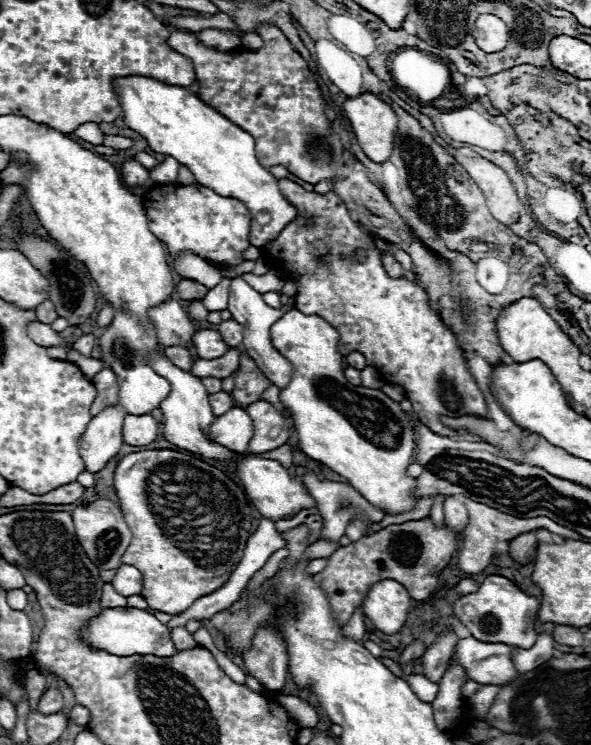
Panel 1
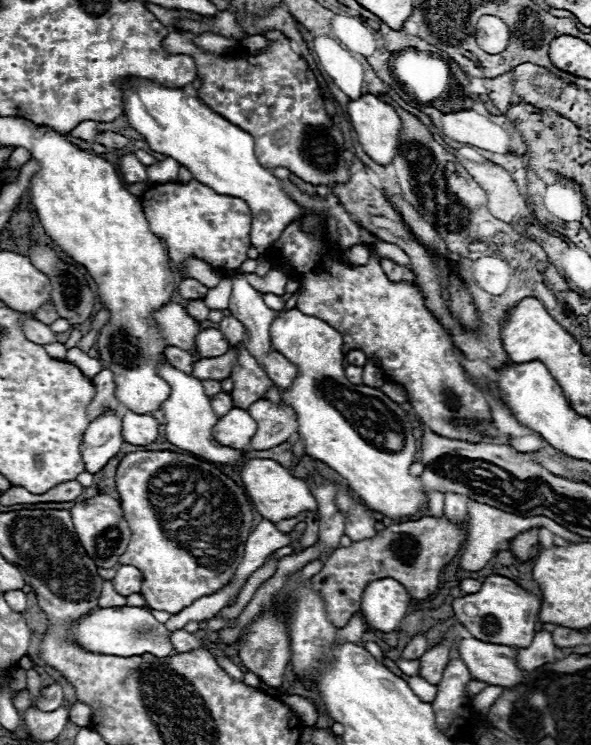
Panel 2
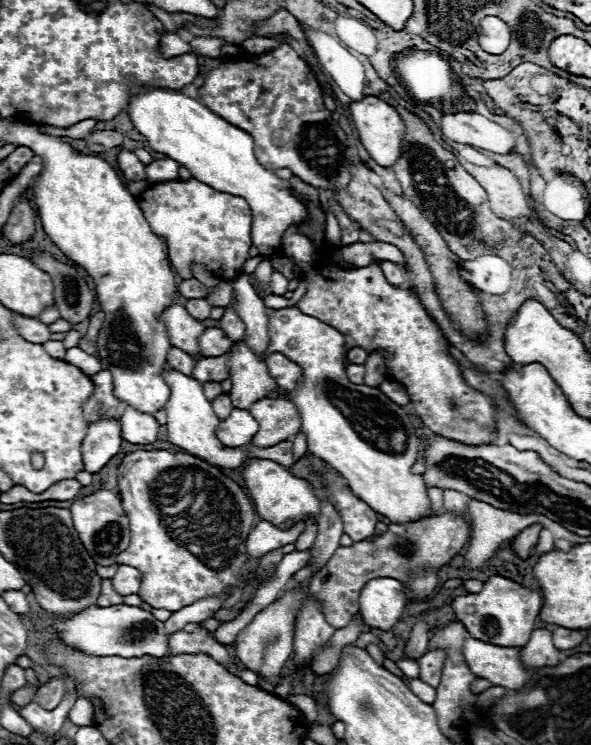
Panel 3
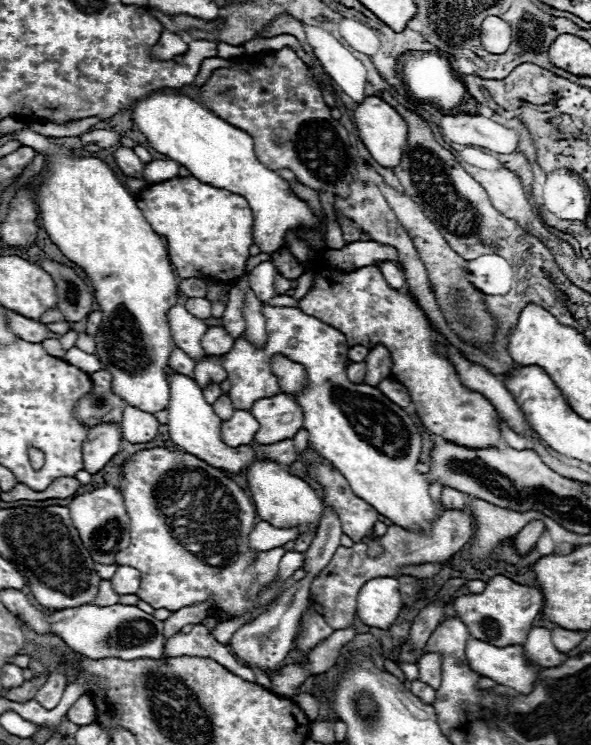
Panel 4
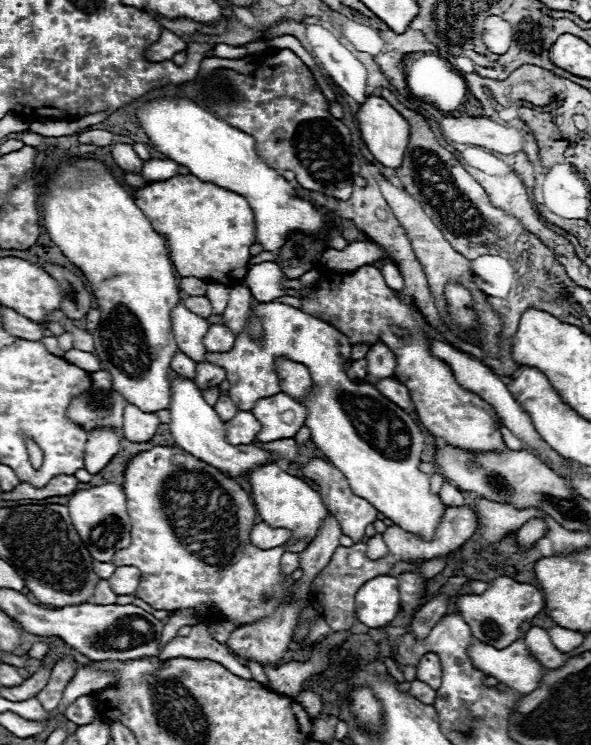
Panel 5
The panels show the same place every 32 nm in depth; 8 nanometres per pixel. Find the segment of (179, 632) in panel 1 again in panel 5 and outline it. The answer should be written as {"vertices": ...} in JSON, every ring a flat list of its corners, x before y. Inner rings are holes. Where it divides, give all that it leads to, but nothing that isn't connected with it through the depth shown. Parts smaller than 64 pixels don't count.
{"vertices":[[194,624,192,632,188,636,176,636,172,638,172,642,168,642,158,660,170,660,170,658,178,658,178,656,186,656,186,658,208,658,214,662,220,662,224,668,228,668,232,674,244,678,244,680,252,680,252,672,248,670,248,666,242,666,236,656,220,642,216,642,206,624]]}

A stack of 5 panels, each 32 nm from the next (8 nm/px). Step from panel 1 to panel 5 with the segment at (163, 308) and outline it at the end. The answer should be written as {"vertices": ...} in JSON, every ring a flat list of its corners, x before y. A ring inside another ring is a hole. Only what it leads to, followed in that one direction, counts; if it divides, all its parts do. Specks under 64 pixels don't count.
{"vertices":[[178,304,172,310,170,318,172,318,172,332,174,332,178,348,186,356,190,356,194,362,204,362,206,360,206,348,202,344,202,338,208,332,210,324,204,318,186,310,182,304]]}

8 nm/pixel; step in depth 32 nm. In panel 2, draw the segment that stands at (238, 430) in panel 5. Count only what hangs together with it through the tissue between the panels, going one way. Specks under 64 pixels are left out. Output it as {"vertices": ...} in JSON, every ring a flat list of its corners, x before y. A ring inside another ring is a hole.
{"vertices":[[232,408,226,416,218,418,216,426,212,428,212,436,228,448,234,450,248,450,252,436,256,434,256,422,248,414,248,410]]}

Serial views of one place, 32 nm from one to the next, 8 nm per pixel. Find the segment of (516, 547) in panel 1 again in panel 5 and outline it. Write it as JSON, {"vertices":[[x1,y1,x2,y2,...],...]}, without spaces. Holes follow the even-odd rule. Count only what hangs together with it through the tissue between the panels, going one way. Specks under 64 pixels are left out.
{"vertices":[[532,518,528,520,516,534,518,546,520,548,532,548,536,544,536,540,540,540,546,534,546,524,540,518]]}

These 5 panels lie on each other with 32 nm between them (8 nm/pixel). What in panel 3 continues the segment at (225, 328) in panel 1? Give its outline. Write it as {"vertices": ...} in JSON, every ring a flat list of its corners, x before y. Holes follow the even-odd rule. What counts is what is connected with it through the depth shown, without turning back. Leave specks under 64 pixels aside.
{"vertices":[[232,306,226,308,226,314,220,320,220,328,224,330,224,334,228,334,228,338,232,338,232,342,238,342,244,338,244,322,238,318]]}

